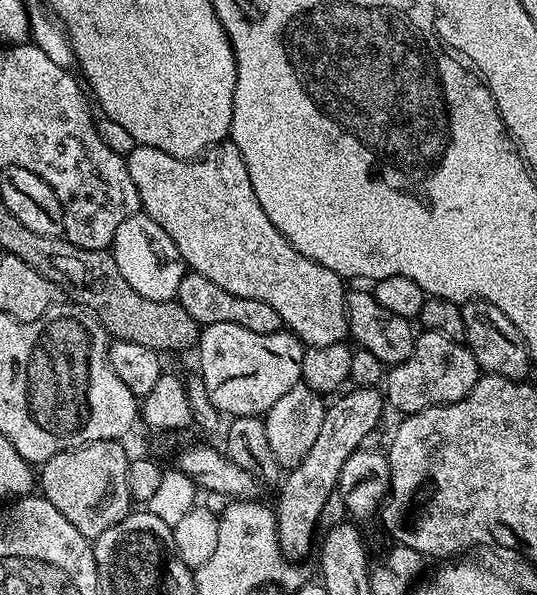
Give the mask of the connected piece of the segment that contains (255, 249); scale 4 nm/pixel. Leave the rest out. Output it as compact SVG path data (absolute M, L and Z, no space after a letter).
M231 142L214 144L199 158L191 160L174 158L162 150L154 150L154 146L141 144L133 147L132 151L127 153L126 159L130 170L130 178L134 178L134 186L138 190L143 215L150 217L154 222L158 222L158 226L162 226L162 230L166 230L170 234L174 246L178 246L178 254L191 271L202 274L202 278L210 278L210 282L222 286L222 290L230 290L230 294L234 294L238 298L258 298L262 302L270 302L270 306L274 306L274 310L278 310L278 314L284 320L284 328L293 332L300 339L300 343L308 348L334 346L335 344L345 343L349 339L345 281L334 270L330 270L326 266L306 258L298 250L294 250L294 246L290 246L290 242L276 229L274 222L270 222L270 218L266 218L266 210L262 210L262 206L258 206L258 198L254 198L254 186L250 186L250 174L246 174L246 162L242 162L242 154L236 144Z

